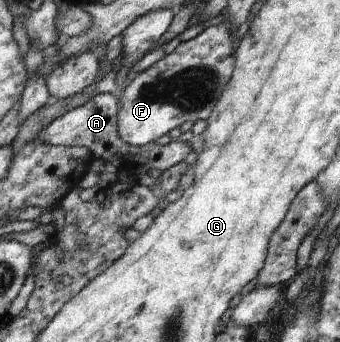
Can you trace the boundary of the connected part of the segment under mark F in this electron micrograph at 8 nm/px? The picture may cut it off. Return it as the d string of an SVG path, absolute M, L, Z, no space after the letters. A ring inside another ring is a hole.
M224 24L206 27L195 38L181 42L173 52L164 55L146 70L139 70L137 76L119 95L118 101L118 136L126 144L144 146L168 134L184 122L207 120L218 100L222 96L230 77L234 72L235 58L230 34Z

